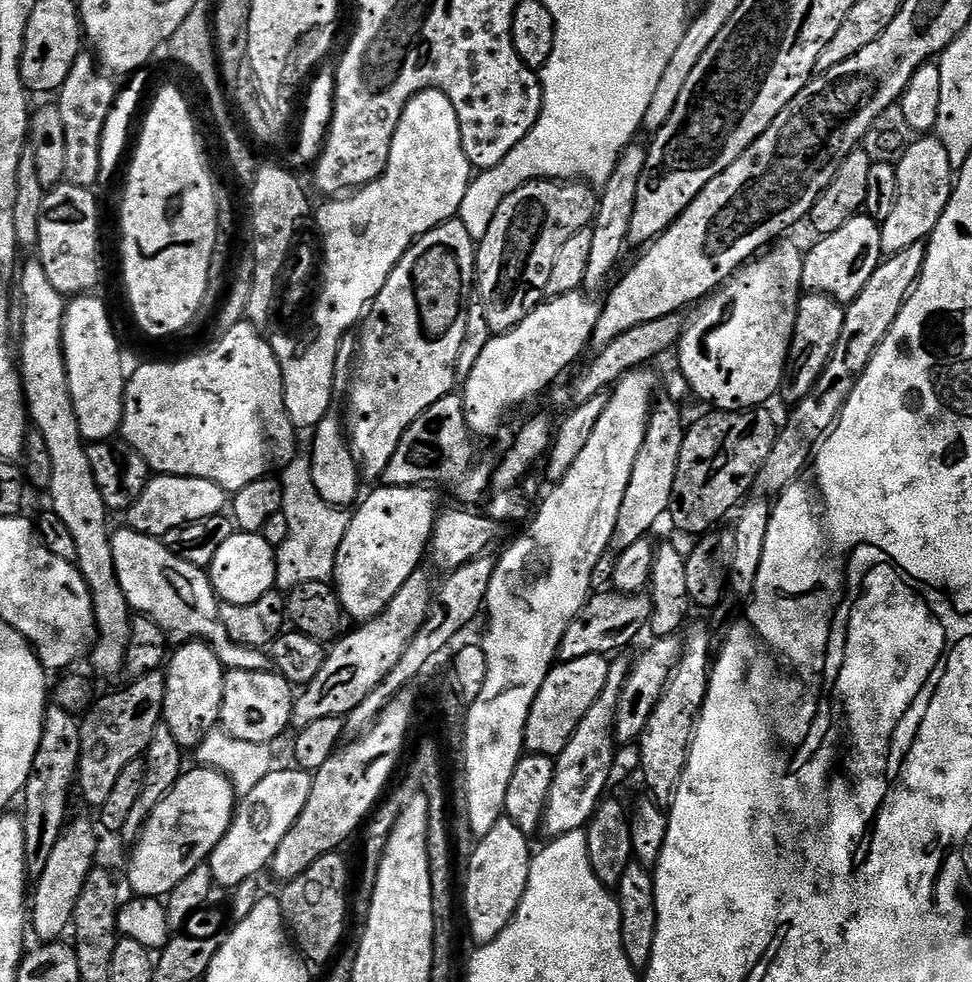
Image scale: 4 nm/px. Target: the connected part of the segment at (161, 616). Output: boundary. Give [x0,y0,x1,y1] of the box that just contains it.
[112,526,270,671]

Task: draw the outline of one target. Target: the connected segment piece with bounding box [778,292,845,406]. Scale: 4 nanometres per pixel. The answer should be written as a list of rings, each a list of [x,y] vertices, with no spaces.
[[[809,292],[801,295],[800,305],[796,308],[796,325],[792,344],[788,348],[788,361],[782,374],[782,382],[778,393],[788,406],[794,406],[814,390],[814,382],[826,370],[826,362],[834,354],[834,346],[838,346],[838,334],[842,334],[845,305],[834,298],[824,296],[820,292]]]

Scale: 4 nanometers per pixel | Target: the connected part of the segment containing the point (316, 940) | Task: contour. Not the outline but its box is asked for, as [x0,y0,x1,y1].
[278,851,350,965]

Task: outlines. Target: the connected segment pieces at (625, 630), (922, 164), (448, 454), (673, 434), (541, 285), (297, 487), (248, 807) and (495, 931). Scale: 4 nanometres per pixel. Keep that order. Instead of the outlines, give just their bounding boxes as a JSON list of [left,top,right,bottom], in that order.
[[558,590,652,661],[880,134,954,257],[382,394,493,506],[611,399,686,553],[474,180,597,334],[275,454,351,592],[207,767,313,890],[462,814,534,945]]

